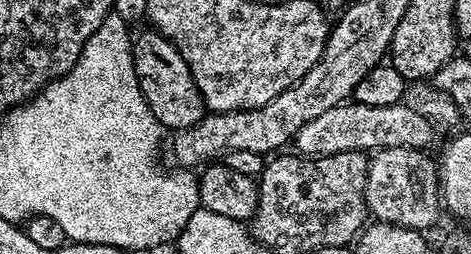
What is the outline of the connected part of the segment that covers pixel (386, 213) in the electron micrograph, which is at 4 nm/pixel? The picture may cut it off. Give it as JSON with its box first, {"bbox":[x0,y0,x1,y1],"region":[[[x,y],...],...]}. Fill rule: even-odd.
{"bbox":[364,148,442,232],"region":[[[386,148],[375,151],[368,160],[366,176],[366,192],[364,193],[368,213],[376,222],[385,222],[391,226],[406,226],[410,230],[428,232],[428,229],[442,215],[442,195],[440,192],[440,176],[435,161],[428,159],[423,150],[410,148]]]}

